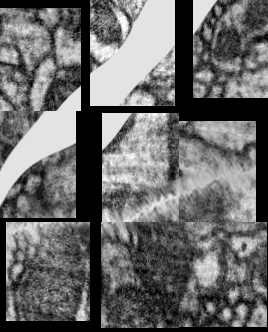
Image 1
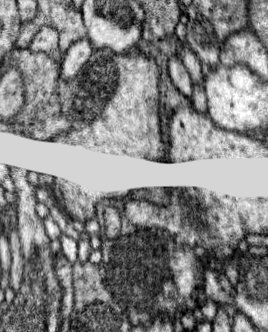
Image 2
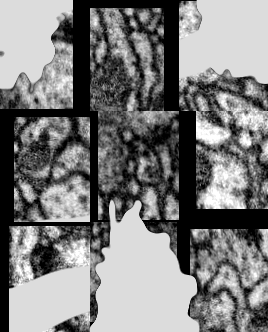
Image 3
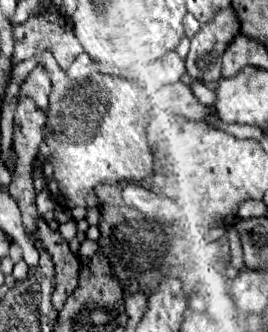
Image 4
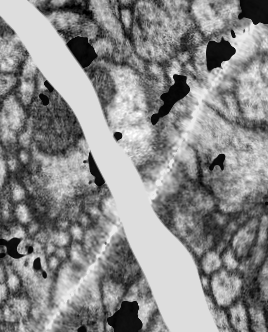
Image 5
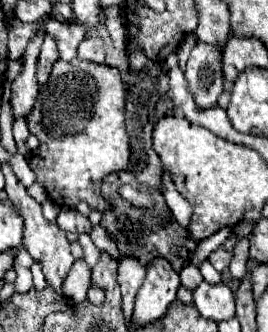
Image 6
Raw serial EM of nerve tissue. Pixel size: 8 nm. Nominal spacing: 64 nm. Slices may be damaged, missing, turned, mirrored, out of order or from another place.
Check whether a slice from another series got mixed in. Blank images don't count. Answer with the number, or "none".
none

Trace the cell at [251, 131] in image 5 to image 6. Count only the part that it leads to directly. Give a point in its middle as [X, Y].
[222, 180]

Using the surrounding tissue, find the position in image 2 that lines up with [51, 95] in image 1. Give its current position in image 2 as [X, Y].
[84, 84]

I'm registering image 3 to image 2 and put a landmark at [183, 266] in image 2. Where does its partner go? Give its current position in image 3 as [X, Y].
[111, 152]

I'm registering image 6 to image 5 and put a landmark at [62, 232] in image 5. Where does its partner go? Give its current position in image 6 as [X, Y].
[80, 215]

